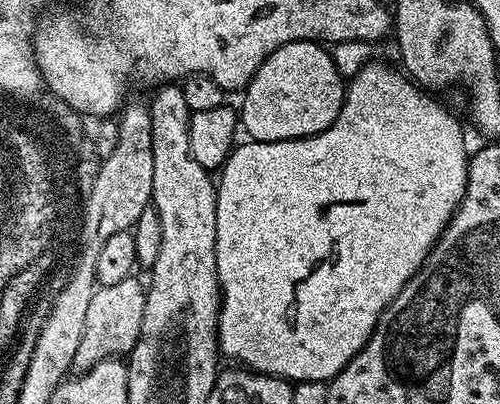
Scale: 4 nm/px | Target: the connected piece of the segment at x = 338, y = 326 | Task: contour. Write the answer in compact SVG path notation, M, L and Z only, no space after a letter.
M371 61L349 80L346 102L334 124L324 133L310 139L271 143L239 142L230 152L216 179L216 269L218 286L222 289L222 307L218 311L218 346L225 358L227 355L228 358L243 363L246 366L243 368L251 372L273 375L275 379L285 379L291 384L304 381L326 383L337 377L362 352L390 302L418 274L429 258L442 232L449 226L450 219L457 213L466 192L470 169L466 135L462 132L457 117L430 95L433 94L427 93L401 70L393 71L382 63Z

